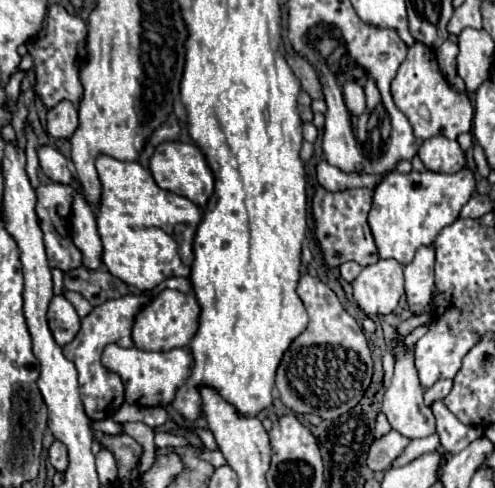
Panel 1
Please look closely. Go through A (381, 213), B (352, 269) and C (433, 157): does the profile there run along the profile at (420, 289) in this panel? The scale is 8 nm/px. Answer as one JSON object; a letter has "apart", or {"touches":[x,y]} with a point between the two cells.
{"A":{"touches":[415,252]},"B":"apart","C":"apart"}

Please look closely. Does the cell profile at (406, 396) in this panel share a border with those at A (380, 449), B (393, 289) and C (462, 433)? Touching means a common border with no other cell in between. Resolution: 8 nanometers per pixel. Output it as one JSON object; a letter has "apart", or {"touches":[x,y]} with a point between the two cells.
{"A":{"touches":[400,433]},"B":"apart","C":{"touches":[434,418]}}

